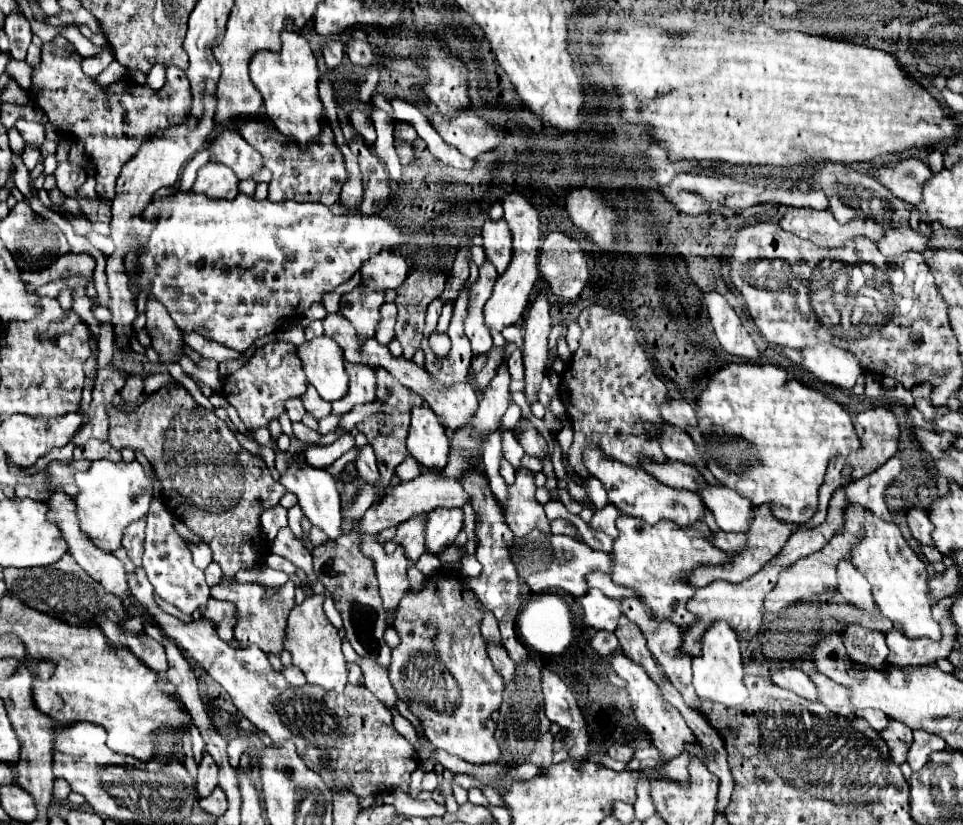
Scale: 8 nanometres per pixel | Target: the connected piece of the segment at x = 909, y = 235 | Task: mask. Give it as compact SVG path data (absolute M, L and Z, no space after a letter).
M922 223L920 229L910 229L910 227L888 227L884 229L882 239L876 241L876 247L880 249L880 253L884 255L902 255L906 251L918 251L918 253L926 253L928 249L924 247L924 243L930 237L930 225Z

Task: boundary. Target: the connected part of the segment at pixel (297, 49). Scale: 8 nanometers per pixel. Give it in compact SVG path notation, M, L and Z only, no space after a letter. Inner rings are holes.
M294 31L282 33L282 49L278 53L260 51L250 61L250 79L264 97L266 115L272 119L274 127L298 141L300 149L306 149L308 141L320 135L322 113L318 97L318 67L316 57L308 41Z

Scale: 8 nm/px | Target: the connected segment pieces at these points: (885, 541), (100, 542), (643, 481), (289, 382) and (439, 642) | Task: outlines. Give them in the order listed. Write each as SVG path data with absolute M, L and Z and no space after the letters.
M866 509L864 537L856 545L852 545L852 563L870 581L874 601L882 615L892 619L894 625L902 627L904 633L912 639L918 637L940 639L940 625L930 615L930 609L936 601L932 601L928 593L926 563L918 559L916 553L908 547L898 525L894 525L892 521L884 521L876 517L870 509Z
M94 461L88 471L74 475L78 485L78 495L74 497L76 515L80 519L82 533L92 539L102 551L116 551L122 547L122 531L136 519L146 517L152 501L152 485L144 473L144 467L134 463L112 463L112 461Z
M586 447L582 451L582 459L584 459L588 473L592 477L600 479L600 483L604 485L604 489L608 493L608 501L626 515L640 517L646 523L658 523L660 519L668 519L668 521L676 521L678 525L692 525L692 523L700 521L706 511L700 497L696 497L696 493L684 491L684 489L672 489L672 487L656 481L654 477L650 477L640 467L620 465L620 461L612 461L612 457L604 457L604 453L600 453L600 449L596 449L596 447Z
M274 341L256 349L252 359L246 361L246 365L240 371L224 379L222 395L238 411L246 429L252 429L252 427L266 427L272 419L280 417L280 413L284 413L286 401L302 397L304 391L306 391L306 375L302 371L302 361L296 355L296 345Z
M440 571L428 577L422 591L412 591L400 601L394 619L400 645L392 651L392 665L388 669L392 687L396 689L398 697L408 703L410 711L422 721L430 743L468 763L492 763L500 757L500 747L494 737L496 723L490 719L490 715L502 703L504 679L496 673L486 653L486 641L480 635L480 619L482 611L476 605L476 597L462 583L460 575L452 571Z

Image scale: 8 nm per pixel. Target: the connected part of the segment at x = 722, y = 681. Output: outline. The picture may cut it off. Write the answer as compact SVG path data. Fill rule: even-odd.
M726 621L712 623L702 635L702 655L698 655L692 661L692 673L694 673L694 689L702 699L724 703L726 707L736 707L748 697L748 689L742 683L744 665L740 655L740 643L734 629Z

